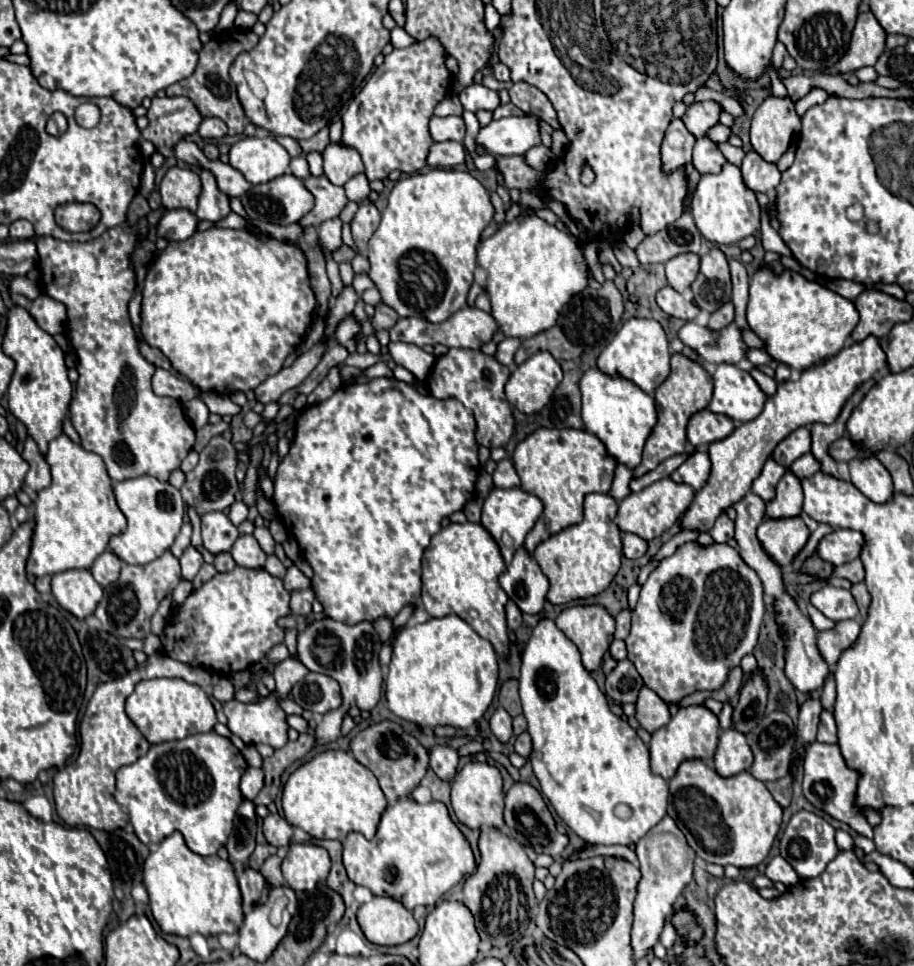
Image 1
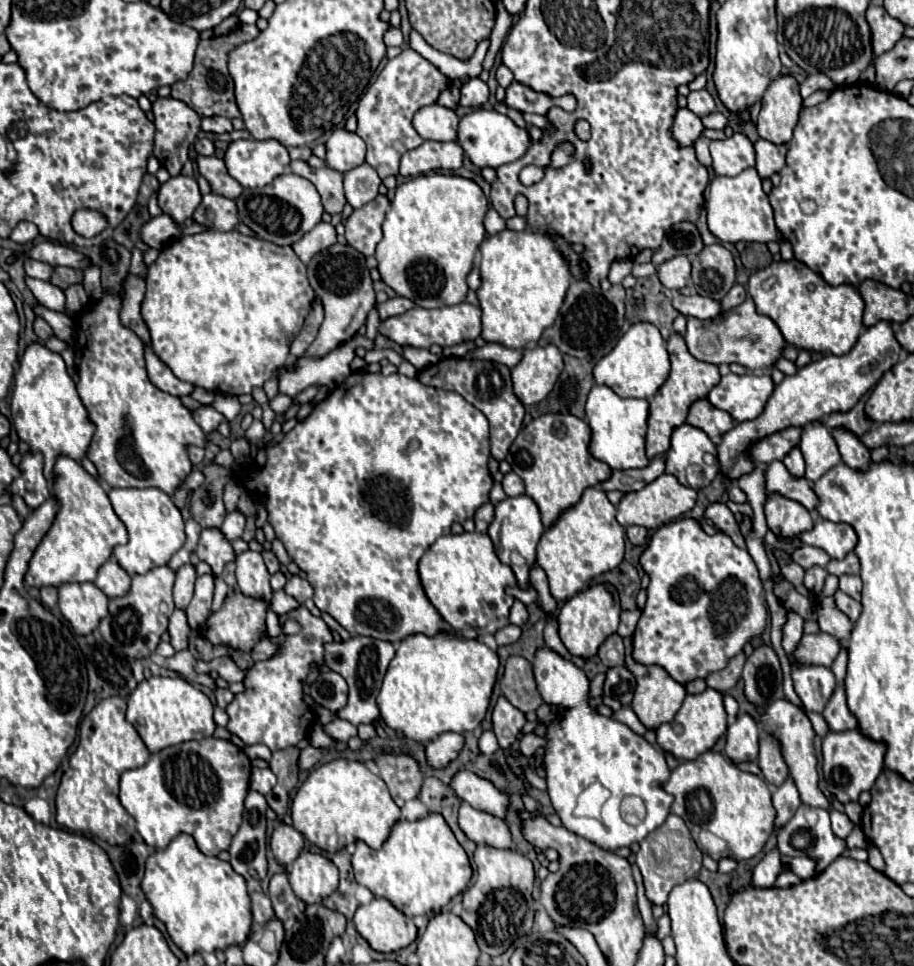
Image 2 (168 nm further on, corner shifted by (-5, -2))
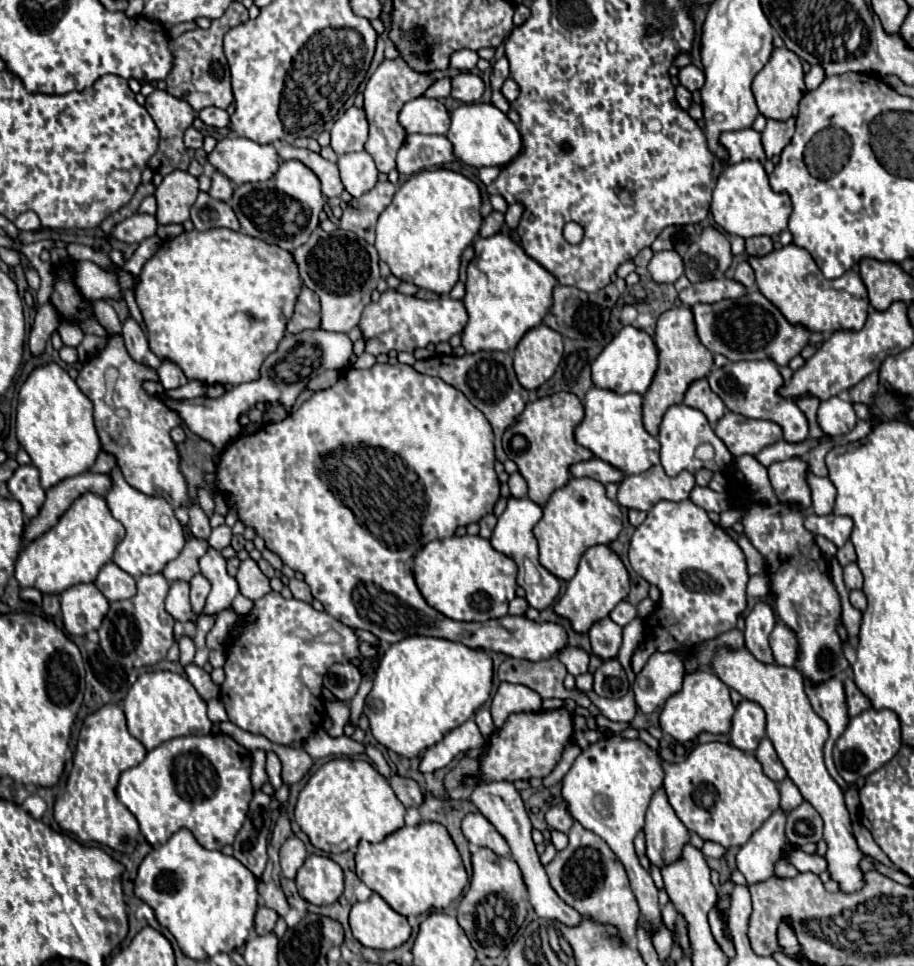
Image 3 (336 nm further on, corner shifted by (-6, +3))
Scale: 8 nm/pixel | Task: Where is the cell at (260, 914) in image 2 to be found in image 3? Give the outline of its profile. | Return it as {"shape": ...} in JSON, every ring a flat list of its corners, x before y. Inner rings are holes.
{"shape":[[260,906,258,912,256,912,256,932,262,936,262,934,268,934,274,930,274,924,278,920,278,914,266,906]]}

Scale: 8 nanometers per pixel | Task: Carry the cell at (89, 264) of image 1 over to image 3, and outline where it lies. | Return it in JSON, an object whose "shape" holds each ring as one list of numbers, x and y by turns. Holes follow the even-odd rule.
{"shape":[[112,336,108,346,84,364,76,384,94,406,94,422,102,450,116,456,126,482,148,496,162,496,172,508,188,506,188,490,180,472,178,450,170,438,170,430,180,426,182,420,178,420,178,414,170,412,160,398,144,392,144,380,158,380,156,370,134,362,124,348,122,336]]}

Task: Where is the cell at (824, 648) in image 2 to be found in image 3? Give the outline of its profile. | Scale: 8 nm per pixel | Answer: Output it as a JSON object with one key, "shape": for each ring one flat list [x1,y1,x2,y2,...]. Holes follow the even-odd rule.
{"shape":[[778,622,774,626,774,632,770,632,770,648,778,664,794,666,794,660,798,656,798,642,794,632,790,632,790,628,786,628,782,622]]}

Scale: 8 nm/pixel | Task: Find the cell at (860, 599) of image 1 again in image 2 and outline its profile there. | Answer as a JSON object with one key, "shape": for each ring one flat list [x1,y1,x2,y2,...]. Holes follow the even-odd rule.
{"shape":[[845,575,845,577,839,577,839,589,843,593,847,593,849,597,853,597,855,601,861,601,861,579,857,575]]}

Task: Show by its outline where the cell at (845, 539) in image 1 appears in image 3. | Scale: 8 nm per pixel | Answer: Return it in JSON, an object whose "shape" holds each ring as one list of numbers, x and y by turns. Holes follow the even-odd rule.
{"shape":[[814,512,806,514,806,522,804,526,812,532,812,534,820,534,828,540,832,540,838,548,842,548,846,544,846,540,850,538,852,532,852,520,848,516,818,516]]}

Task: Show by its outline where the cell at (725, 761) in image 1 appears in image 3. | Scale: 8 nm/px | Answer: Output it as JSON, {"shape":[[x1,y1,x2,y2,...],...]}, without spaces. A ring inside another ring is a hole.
{"shape":[[742,700,736,706,736,714,732,718,730,742,744,752,754,752,764,734,766,734,766,714,762,706,752,700]]}

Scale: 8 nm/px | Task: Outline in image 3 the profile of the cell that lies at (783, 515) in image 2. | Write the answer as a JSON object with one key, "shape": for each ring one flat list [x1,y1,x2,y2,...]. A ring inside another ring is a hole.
{"shape":[[788,458,782,462,774,462,768,466,770,482,774,494,780,502,798,502,802,510,806,510,810,500,810,486,808,486,808,462,802,458]]}

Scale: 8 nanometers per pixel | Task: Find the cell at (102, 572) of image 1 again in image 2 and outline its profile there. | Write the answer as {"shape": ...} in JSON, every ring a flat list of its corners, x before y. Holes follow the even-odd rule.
{"shape":[[111,557,103,567,99,569,99,575,95,579,95,585,107,595,107,597,119,597,129,591,131,575,117,563,115,557]]}

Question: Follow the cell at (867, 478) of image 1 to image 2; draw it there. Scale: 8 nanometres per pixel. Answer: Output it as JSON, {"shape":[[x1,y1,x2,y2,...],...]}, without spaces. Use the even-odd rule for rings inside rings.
{"shape":[[835,429,833,437,839,445,839,453,843,457,843,461,855,469,855,471,867,471,873,463,871,453,861,445,861,441,857,437,853,437,853,433,845,433,843,429]]}

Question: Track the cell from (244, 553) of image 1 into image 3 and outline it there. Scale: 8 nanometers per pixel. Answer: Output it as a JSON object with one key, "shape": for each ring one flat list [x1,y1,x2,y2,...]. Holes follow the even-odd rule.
{"shape":[[246,558,240,568,238,568,238,574,236,574,236,580,238,580,238,586,240,586,240,592,250,598,250,600,258,600,262,598,264,594,270,592,270,582,268,578,260,572,258,564,252,560,252,558]]}

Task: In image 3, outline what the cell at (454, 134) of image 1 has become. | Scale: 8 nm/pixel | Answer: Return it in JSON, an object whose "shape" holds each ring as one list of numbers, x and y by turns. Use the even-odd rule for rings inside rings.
{"shape":[[424,96,408,100,398,114,398,124,406,134,446,134,448,122,448,110,438,100]]}

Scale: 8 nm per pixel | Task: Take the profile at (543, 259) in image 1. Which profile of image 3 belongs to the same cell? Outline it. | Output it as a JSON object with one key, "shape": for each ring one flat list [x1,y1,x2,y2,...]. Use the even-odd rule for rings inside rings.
{"shape":[[494,234,490,238,476,238,474,240,474,258,468,264,468,278,466,278,466,294,462,298,466,310,468,310,468,324,464,326,460,338,462,346,468,354,474,354,478,350,482,352,512,352,518,344,518,340,534,328,534,324,540,324,550,310,550,288,554,288,556,280,542,268,536,260,530,260,522,246,518,246,514,240,510,240,506,234]]}

